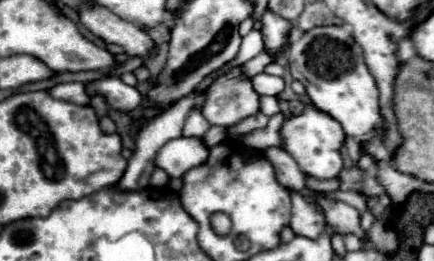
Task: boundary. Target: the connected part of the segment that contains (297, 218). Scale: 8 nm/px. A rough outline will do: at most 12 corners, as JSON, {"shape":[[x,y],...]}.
{"shape":[[292,191],[290,227],[316,239],[326,229],[324,215]]}

